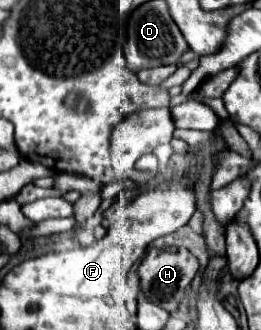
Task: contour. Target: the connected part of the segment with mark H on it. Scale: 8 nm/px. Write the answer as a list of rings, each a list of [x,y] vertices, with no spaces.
[[[176,249],[176,251],[152,251],[148,253],[140,267],[138,267],[138,275],[140,275],[140,287],[144,291],[144,295],[154,301],[156,305],[160,305],[166,311],[174,311],[186,291],[186,287],[190,285],[190,281],[194,279],[194,275],[198,273],[200,265],[198,259],[188,251],[188,249]]]

